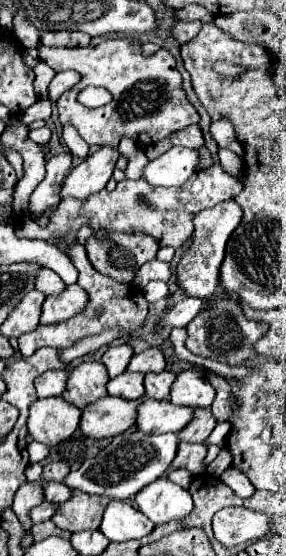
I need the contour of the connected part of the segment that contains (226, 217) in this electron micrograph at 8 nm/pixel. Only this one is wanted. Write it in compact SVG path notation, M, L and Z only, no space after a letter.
M226 200L222 204L216 204L212 208L202 210L194 218L194 234L192 234L192 244L182 256L182 262L176 266L176 280L178 286L184 290L188 298L208 298L212 296L218 288L218 278L220 278L220 262L224 260L224 248L226 242L232 234L232 230L240 224L240 208L236 206L234 200Z

